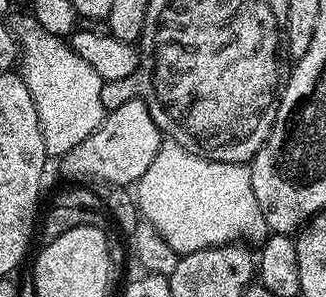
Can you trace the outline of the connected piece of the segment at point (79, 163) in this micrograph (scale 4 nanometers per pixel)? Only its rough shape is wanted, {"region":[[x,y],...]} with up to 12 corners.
{"region":[[136,99],[70,144],[61,173],[132,186],[155,163],[161,128]]}

